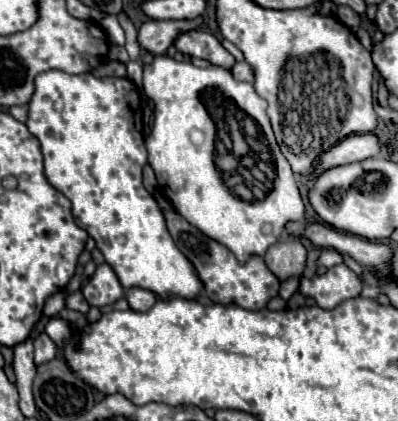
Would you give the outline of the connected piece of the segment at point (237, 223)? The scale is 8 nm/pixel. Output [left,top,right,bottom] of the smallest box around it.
[142,56,304,262]

